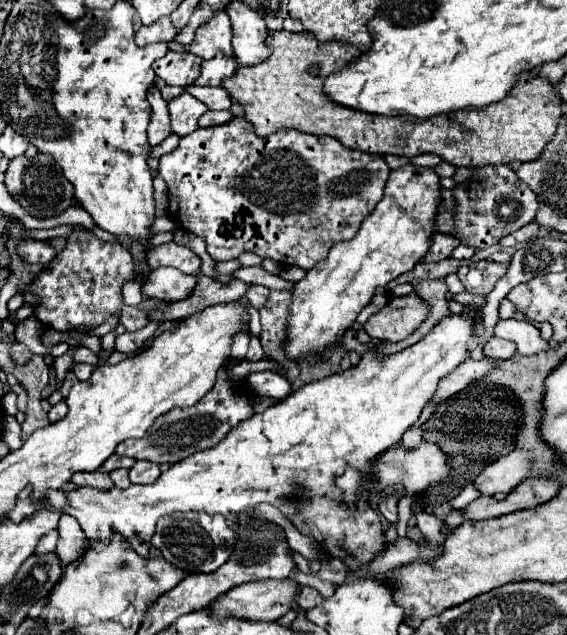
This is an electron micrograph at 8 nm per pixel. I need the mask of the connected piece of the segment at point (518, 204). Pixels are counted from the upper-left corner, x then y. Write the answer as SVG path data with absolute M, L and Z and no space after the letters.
M492 165L480 167L468 177L464 183L452 189L456 199L456 213L454 213L454 237L468 247L486 249L498 243L508 233L518 231L520 227L528 225L536 217L538 201L532 189L508 167L508 165Z

